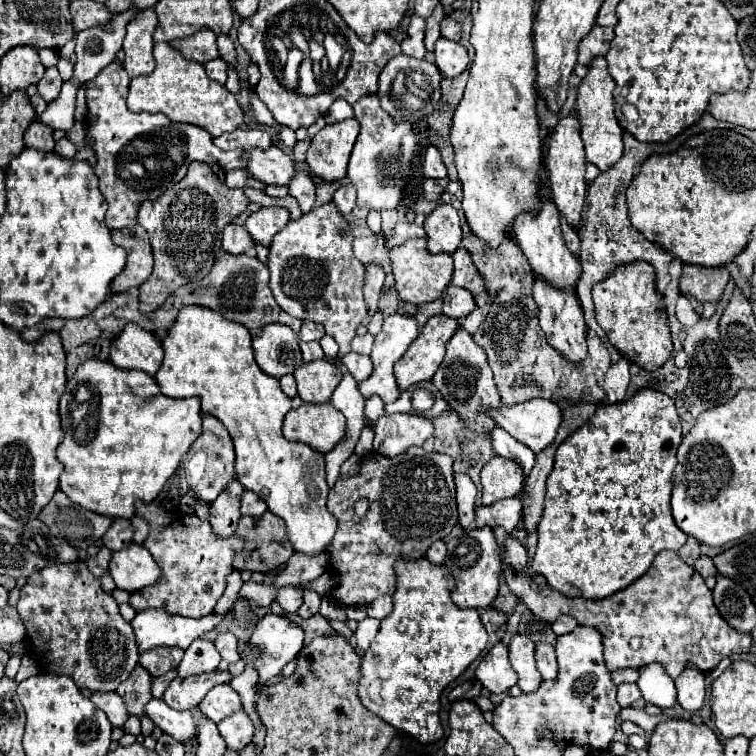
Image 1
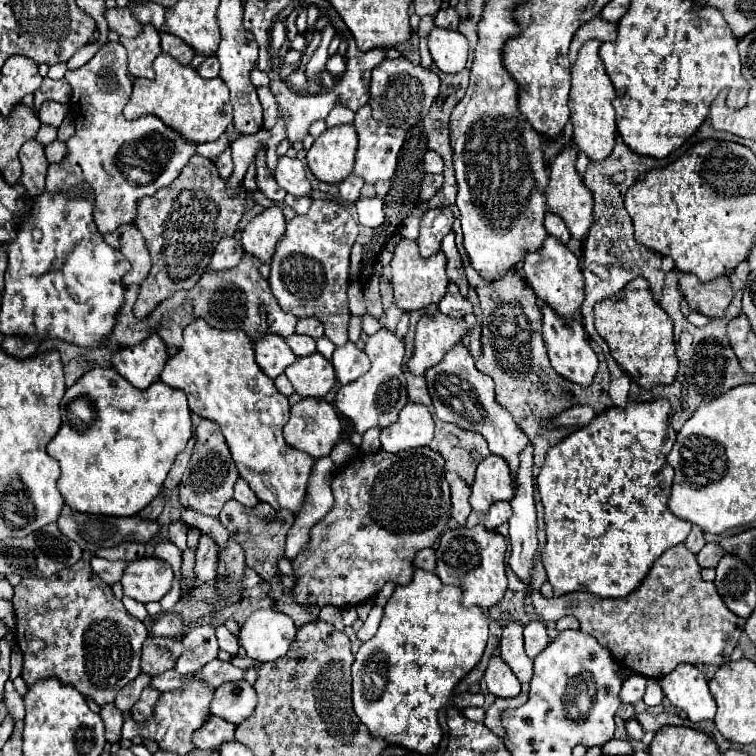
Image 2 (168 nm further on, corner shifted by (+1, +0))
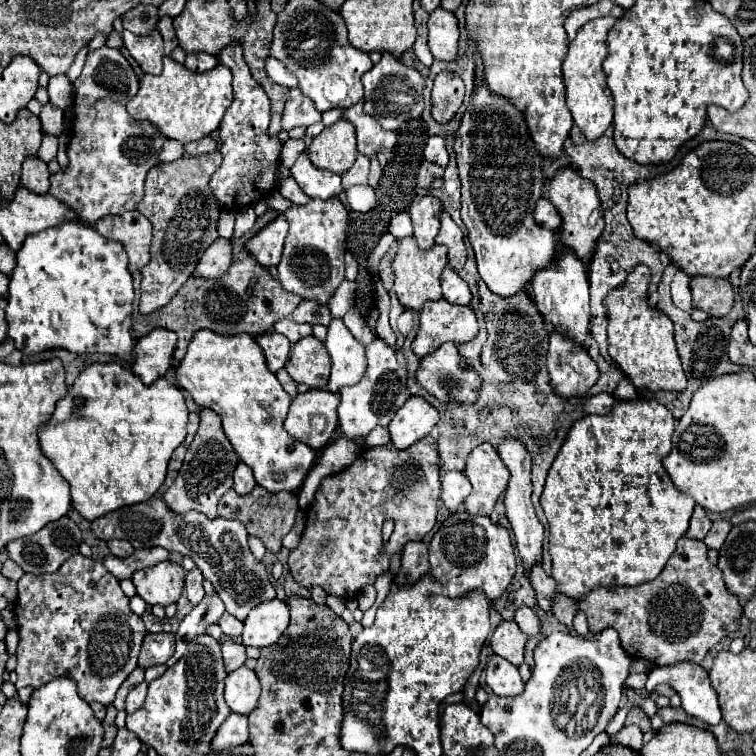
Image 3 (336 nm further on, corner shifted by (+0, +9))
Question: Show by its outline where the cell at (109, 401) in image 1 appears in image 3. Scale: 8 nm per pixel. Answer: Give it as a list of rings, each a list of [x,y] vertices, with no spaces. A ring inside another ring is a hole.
[[[110,362],[110,364],[92,364],[88,366],[74,382],[74,386],[68,390],[68,396],[62,398],[58,404],[56,404],[56,412],[52,416],[52,420],[40,428],[40,450],[42,454],[54,464],[54,468],[58,470],[58,474],[70,484],[70,494],[72,494],[72,508],[78,510],[78,514],[86,520],[96,520],[100,516],[106,516],[108,512],[114,512],[118,508],[124,508],[124,506],[132,506],[136,502],[146,502],[150,500],[158,488],[164,484],[166,480],[166,468],[168,468],[168,462],[170,462],[170,456],[172,452],[176,450],[176,446],[180,442],[184,442],[186,438],[186,422],[188,422],[188,408],[186,408],[186,402],[184,402],[184,394],[180,388],[172,386],[166,378],[158,378],[158,382],[146,386],[142,384],[142,380],[138,380],[138,376],[134,376],[128,368],[116,364],[116,362]]]

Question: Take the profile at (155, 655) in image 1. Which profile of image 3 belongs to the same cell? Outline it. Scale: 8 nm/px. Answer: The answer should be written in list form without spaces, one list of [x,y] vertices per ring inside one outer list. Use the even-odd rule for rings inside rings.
[[[146,634],[140,656],[138,656],[138,664],[142,668],[150,668],[156,664],[166,664],[166,660],[174,654],[174,634]]]

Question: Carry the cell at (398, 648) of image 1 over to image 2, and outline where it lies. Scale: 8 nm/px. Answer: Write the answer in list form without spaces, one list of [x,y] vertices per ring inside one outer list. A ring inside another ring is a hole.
[[[415,569],[409,585],[395,587],[383,609],[383,619],[371,641],[363,643],[353,663],[353,707],[357,717],[367,725],[369,733],[389,743],[415,749],[423,755],[435,753],[443,737],[439,727],[439,711],[453,699],[453,689],[465,673],[469,673],[485,651],[489,637],[487,619],[481,609],[461,607],[461,589],[445,585],[435,573]]]

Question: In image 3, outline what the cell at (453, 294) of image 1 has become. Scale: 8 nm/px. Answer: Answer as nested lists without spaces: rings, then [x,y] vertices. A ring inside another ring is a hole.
[[[446,268],[440,276],[440,282],[442,282],[442,292],[444,292],[444,298],[452,304],[470,304],[470,290],[468,290],[468,284],[452,270],[452,268]]]

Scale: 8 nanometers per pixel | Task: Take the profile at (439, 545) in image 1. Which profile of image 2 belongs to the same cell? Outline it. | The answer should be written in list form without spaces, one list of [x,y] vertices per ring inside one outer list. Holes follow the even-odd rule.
[[[423,549],[421,553],[417,553],[417,557],[415,557],[415,567],[421,567],[421,569],[425,569],[425,571],[435,571],[435,563],[437,563],[437,559],[435,559],[435,549]]]

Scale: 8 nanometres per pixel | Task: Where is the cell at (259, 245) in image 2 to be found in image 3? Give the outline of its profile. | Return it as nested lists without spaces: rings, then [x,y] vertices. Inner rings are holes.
[[[280,214],[274,222],[270,222],[264,230],[260,230],[254,238],[246,242],[246,250],[256,258],[260,266],[264,268],[278,266],[286,234],[288,234],[288,224]]]

